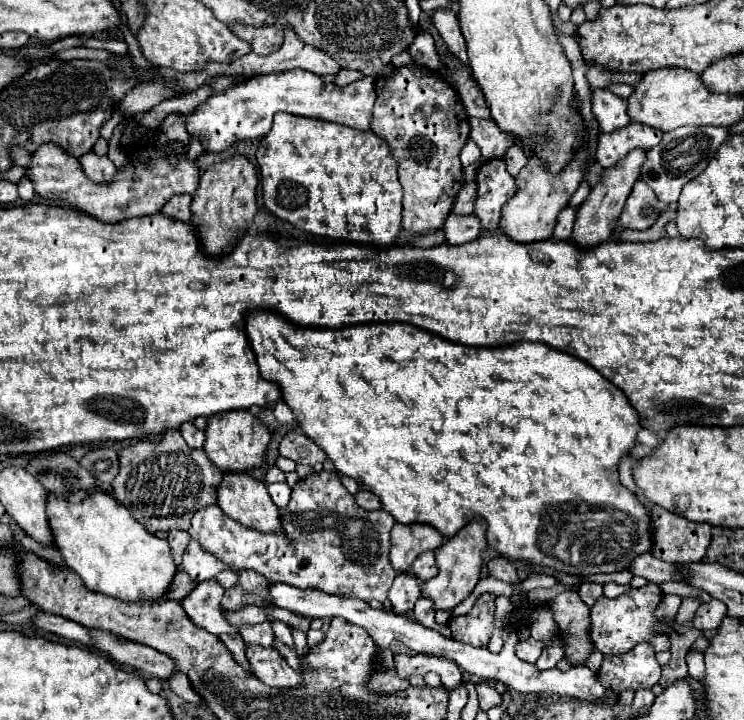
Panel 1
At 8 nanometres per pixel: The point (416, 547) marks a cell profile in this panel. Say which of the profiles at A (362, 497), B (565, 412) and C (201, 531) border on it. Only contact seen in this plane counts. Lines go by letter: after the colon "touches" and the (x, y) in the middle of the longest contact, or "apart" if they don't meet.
A: apart
B: touches (423, 523)
C: touches (389, 550)

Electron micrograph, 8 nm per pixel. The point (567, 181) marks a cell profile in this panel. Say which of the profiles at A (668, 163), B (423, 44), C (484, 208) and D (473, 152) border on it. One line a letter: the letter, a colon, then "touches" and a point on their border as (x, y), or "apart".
A: apart
B: apart
C: touches (506, 203)
D: apart

